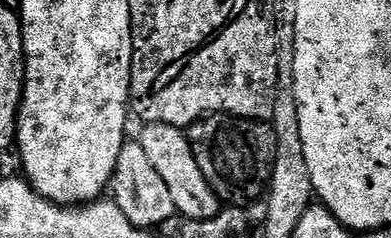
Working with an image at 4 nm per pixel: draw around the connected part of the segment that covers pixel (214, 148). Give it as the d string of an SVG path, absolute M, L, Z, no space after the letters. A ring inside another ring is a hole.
M251 118L224 120L215 130L208 124L187 127L188 143L198 160L202 176L219 196L221 203L230 206L247 206L267 191L268 181L274 172L274 160L278 152L278 140L271 122L254 122ZM220 137L220 146L216 143Z

